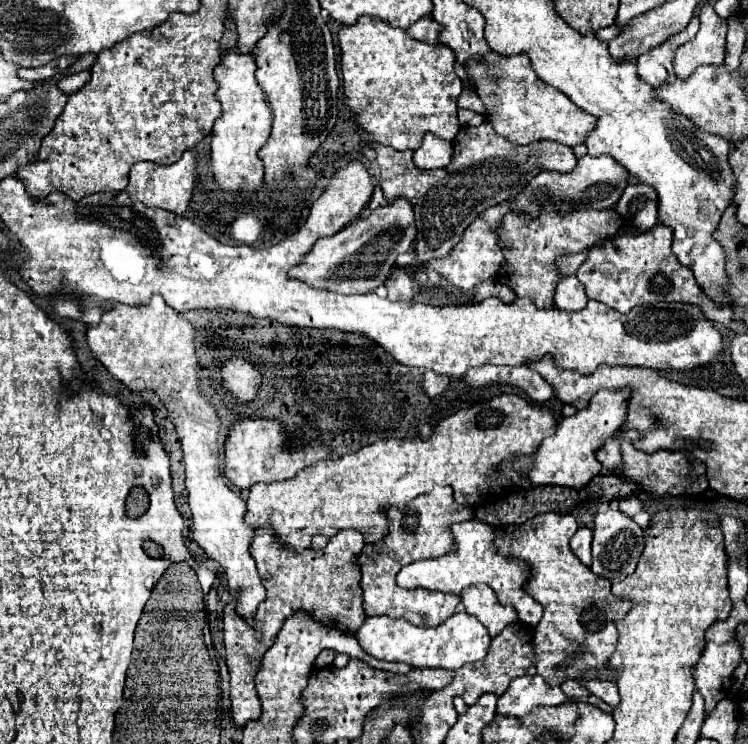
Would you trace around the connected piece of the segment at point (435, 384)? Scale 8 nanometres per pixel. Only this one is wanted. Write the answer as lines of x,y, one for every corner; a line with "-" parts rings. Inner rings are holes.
425,371
423,381
421,381
421,389
425,391
425,395
435,397
447,387
447,383
449,383
447,375
435,375
433,371

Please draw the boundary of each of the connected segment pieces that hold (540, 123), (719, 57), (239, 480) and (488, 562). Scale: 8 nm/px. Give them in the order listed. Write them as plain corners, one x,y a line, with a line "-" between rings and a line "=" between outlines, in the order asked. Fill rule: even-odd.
491,53
487,63
469,63
467,71
471,71
471,79
475,79
477,95
485,103
487,119
493,123
495,131
517,145
551,139
575,147
585,143
591,129
597,125
597,119
581,111
565,93
543,83
531,69
527,55
507,57
=
703,5
699,9
701,29
695,39
687,41
679,47
675,55
675,75
687,77
699,65
719,65
725,57
725,37
727,37
727,21
721,19
711,5
=
243,419
231,427
231,433
225,443
225,475
229,481
241,489
249,489
251,485
265,481
283,481
295,475
299,469
311,465
315,459
327,459
329,447
301,447
293,451
285,451
283,425
265,419
=
465,521
465,523
455,523
451,525
451,533
453,533
453,541
455,541
455,551
449,551
443,557
437,559
421,559
421,561
413,561
405,567
401,567
403,571
397,573
397,585
405,587
405,589
431,589
431,591
441,591
441,593
451,593
451,595
461,595
461,591
469,585
477,585
477,583
487,583
499,603
503,605
513,605
513,609
517,611
519,619
527,625
537,625
541,619
543,609
539,607
539,603
525,593
525,583
527,583
527,565
523,561
517,559
509,559
509,557
501,557
497,555
491,547
493,541
493,527
481,521

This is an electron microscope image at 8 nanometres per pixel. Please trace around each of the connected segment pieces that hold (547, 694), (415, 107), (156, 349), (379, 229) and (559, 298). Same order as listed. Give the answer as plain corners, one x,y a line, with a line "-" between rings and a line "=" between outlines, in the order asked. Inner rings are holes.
523,675
513,679
509,689
499,697
497,715
523,717
529,713
529,707
559,705
567,701
571,699
561,691
561,687
551,687
541,675
=
359,19
359,23
343,27
339,31
341,45
341,73
347,105
357,113
359,125
373,135
375,141
391,145
393,149
405,151
415,149
421,143
421,137
429,131
447,141
453,141
459,131
457,121
457,99
463,91
463,83
457,77
453,63
455,55
445,45
431,45
415,41
403,29
379,23
373,19
=
153,295
145,305
131,307
115,303
115,307
105,309
101,321
87,327
87,343
93,355
115,379
119,379
131,391
153,389
169,409
169,415
175,417
171,421
183,443
189,507
193,513
193,539
207,553
207,557
215,559
225,569
231,595
241,595
237,613
243,619
253,621
259,603
265,601
265,587
249,553
253,529
243,521
245,503
227,485
219,465
217,437
221,419
201,391
199,359
195,355
195,331
197,329
191,321
171,309
159,295
=
399,197
383,207
373,209
367,217
359,217
331,237
319,239
307,253
307,259
291,271
295,279
311,283
311,287
339,293
373,293
389,277
397,255
405,253
417,237
413,205
=
575,275
571,277
561,277
557,287
555,287
555,305
563,311
579,311
585,307
587,303
587,295
585,295
585,287
579,279
575,279

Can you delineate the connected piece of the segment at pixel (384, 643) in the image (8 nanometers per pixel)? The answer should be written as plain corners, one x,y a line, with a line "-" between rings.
455,613
437,627
417,627
405,619
367,617
355,631
355,637
365,653
383,661
399,661
419,669
455,671
463,663
479,661
487,655
491,637
487,629
469,613

